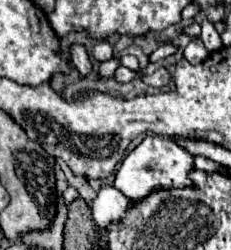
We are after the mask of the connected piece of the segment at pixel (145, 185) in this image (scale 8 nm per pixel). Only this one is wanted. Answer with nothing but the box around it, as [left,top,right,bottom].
[114,135,194,203]

